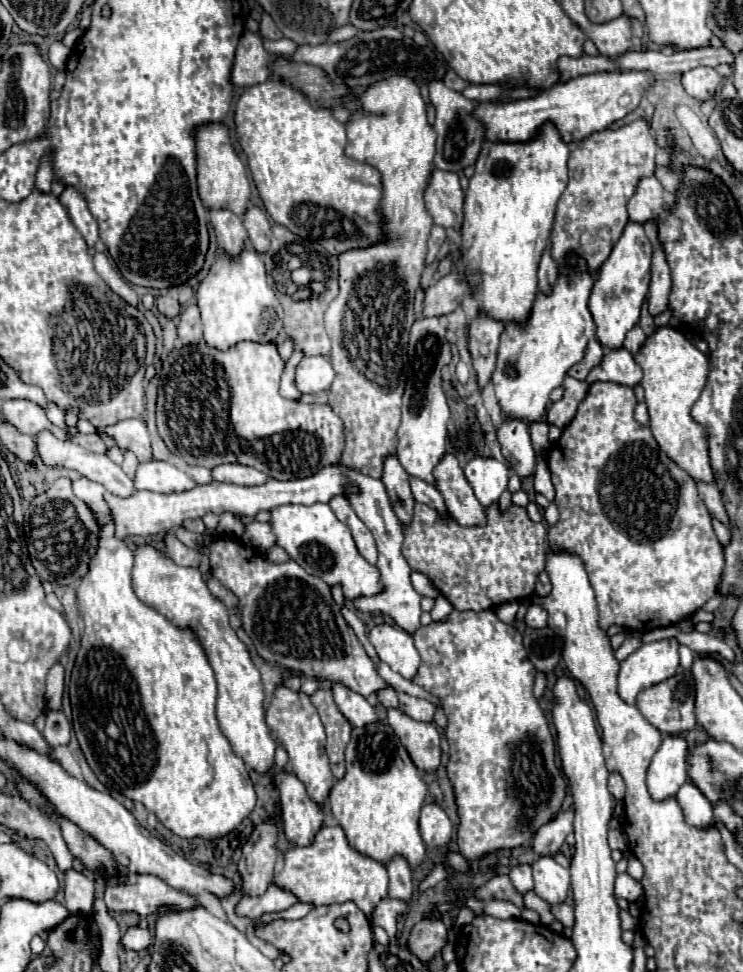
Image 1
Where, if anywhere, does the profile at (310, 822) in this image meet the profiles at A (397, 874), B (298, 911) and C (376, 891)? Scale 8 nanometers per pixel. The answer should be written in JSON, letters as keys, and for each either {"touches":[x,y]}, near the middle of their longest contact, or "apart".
{"A":"apart","B":"apart","C":{"touches":[312,839]}}

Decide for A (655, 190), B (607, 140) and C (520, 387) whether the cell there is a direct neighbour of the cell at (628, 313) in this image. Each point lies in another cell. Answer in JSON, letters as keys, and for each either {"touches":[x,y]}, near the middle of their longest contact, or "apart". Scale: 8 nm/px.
{"A":{"touches":[637,221]},"B":{"touches":[612,247]},"C":{"touches":[589,308]}}

